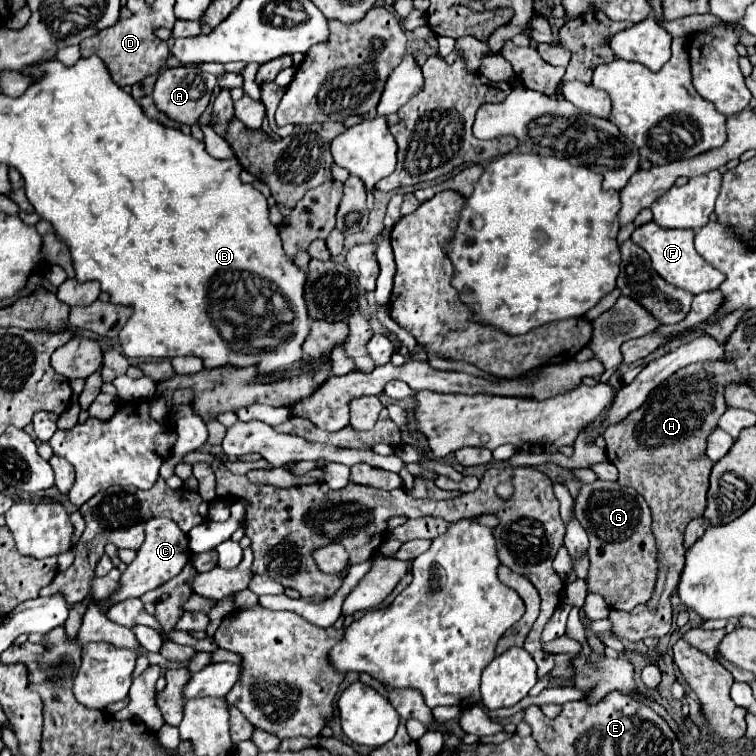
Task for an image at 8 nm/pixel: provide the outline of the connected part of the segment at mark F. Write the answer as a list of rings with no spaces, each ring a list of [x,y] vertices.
[[[647,222],[633,230],[631,240],[639,244],[651,258],[651,264],[655,272],[669,284],[683,288],[691,294],[701,294],[707,290],[717,290],[717,286],[723,282],[723,274],[715,270],[711,264],[701,260],[693,246],[693,232],[691,230],[663,230],[655,222]]]

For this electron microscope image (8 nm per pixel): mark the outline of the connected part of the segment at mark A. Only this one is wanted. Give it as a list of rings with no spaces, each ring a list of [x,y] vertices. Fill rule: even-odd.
[[[175,66],[175,68],[165,68],[159,72],[159,78],[153,88],[153,102],[155,106],[165,112],[171,120],[183,122],[183,124],[197,124],[205,108],[209,106],[213,88],[217,84],[217,78],[209,72],[203,72],[199,66]]]

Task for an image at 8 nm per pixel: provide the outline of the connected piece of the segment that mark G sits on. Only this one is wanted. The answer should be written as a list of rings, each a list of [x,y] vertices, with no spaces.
[[[595,480],[591,484],[583,484],[577,498],[575,498],[575,514],[581,522],[581,526],[589,534],[589,572],[587,572],[587,592],[601,594],[611,608],[631,612],[637,604],[643,604],[651,598],[653,586],[655,586],[655,538],[651,532],[651,512],[643,496],[635,492],[635,488],[621,486],[619,482],[607,482],[607,480]]]

